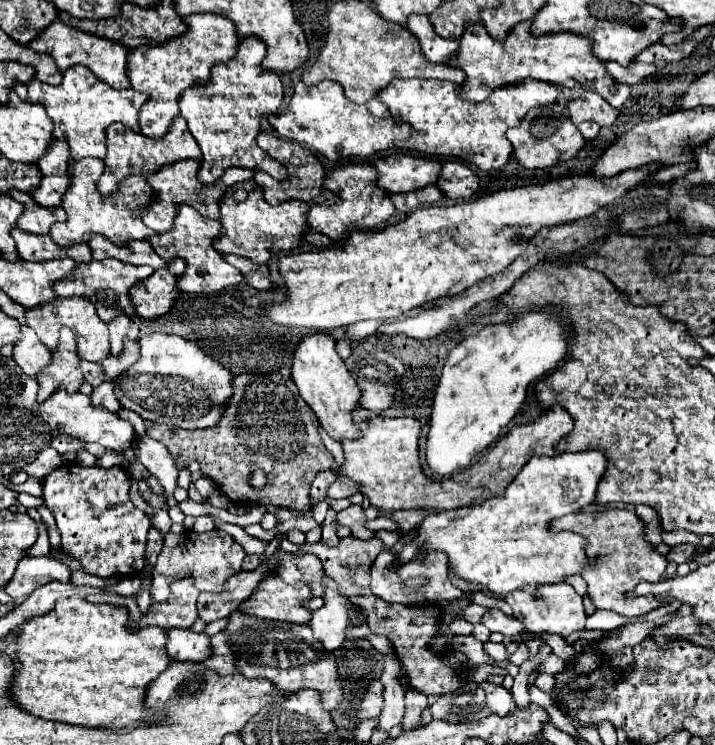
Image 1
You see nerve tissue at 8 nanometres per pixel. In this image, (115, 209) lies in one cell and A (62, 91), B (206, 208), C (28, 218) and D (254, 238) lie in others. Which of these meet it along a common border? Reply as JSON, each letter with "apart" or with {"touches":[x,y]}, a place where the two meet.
{"A":{"touches":[88,158]},"B":{"touches":[148,207]},"C":{"touches":[58,221]},"D":"apart"}

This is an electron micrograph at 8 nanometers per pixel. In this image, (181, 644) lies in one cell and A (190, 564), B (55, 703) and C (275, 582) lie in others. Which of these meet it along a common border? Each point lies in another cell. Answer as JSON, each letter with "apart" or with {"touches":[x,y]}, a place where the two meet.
{"A":"apart","B":{"touches":[166,647]},"C":"apart"}

